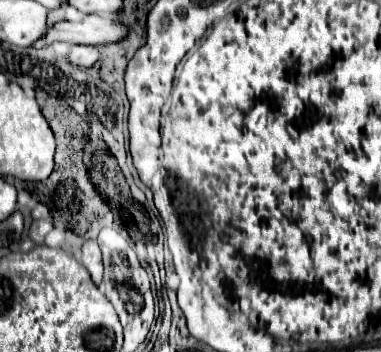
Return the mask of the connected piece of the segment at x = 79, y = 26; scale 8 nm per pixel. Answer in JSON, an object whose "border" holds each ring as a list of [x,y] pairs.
{"border":[[[86,16],[76,22],[63,20],[56,22],[52,28],[44,32],[40,40],[32,44],[32,48],[44,48],[50,42],[72,42],[72,44],[104,44],[104,42],[118,42],[126,36],[126,28],[112,20],[100,16]]]}

